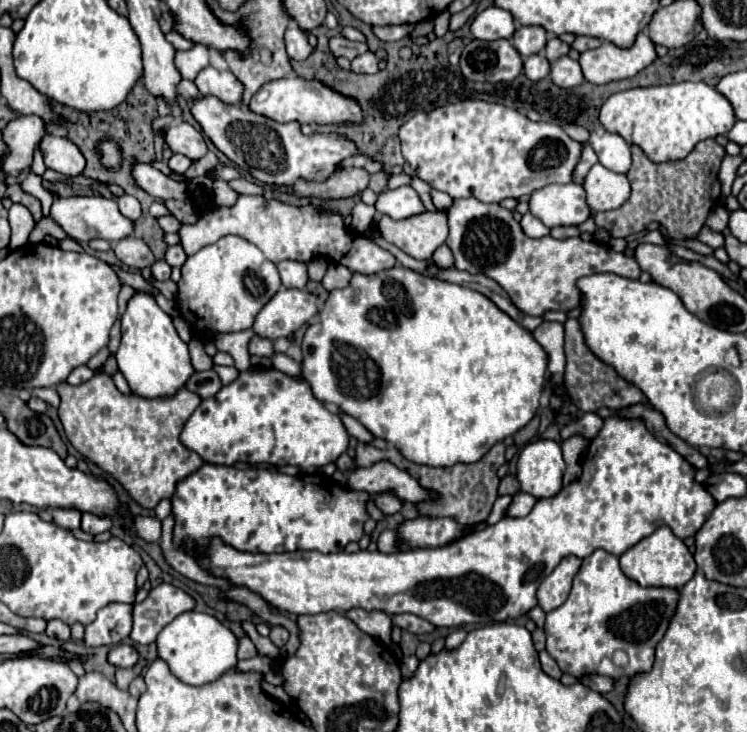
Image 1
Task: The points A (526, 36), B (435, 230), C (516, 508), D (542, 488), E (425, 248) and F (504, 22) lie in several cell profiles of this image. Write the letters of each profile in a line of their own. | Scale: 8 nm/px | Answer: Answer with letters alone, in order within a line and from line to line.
A
B E
C
D
F

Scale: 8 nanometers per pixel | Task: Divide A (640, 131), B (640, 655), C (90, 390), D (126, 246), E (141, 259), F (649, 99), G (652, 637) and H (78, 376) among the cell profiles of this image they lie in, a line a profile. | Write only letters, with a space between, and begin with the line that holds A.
A F
B G
C
D E
H

